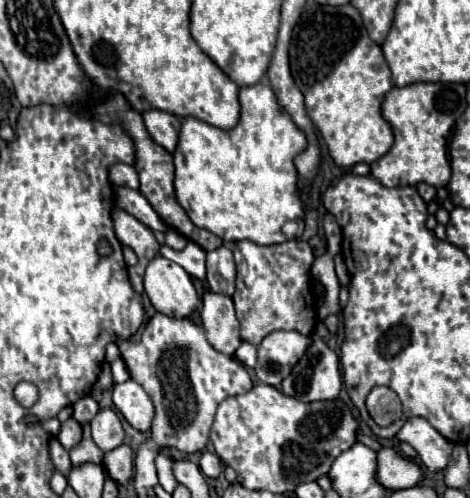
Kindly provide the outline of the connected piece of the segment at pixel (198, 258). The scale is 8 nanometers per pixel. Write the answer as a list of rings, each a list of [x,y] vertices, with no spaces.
[[[189,242],[187,248],[181,250],[181,252],[169,248],[167,244],[161,244],[159,254],[163,254],[165,258],[177,262],[179,266],[183,266],[195,278],[205,280],[205,250],[201,250],[201,246],[197,246],[195,242]]]

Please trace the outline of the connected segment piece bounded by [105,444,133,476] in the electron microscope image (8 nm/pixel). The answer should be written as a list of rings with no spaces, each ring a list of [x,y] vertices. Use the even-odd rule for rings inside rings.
[[[121,444],[119,448],[105,454],[105,468],[111,476],[111,466],[133,466],[133,450],[127,444]]]

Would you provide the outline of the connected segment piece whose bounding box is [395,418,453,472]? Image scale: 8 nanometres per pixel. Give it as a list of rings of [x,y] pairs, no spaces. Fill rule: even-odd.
[[[409,418],[403,428],[395,436],[399,442],[407,442],[415,448],[421,464],[429,472],[443,470],[449,462],[449,454],[453,444],[445,440],[427,420],[423,418]]]

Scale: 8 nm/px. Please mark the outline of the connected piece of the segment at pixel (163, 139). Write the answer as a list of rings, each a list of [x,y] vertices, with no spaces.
[[[153,108],[153,110],[143,112],[143,120],[151,138],[165,150],[173,152],[177,146],[177,134],[179,134],[179,124],[181,124],[179,118],[169,112]]]

